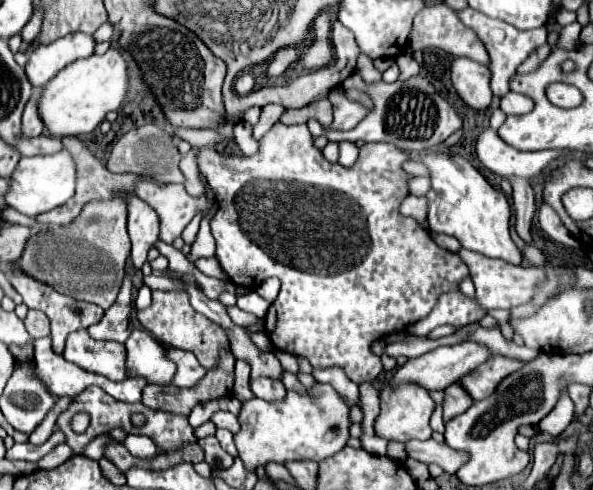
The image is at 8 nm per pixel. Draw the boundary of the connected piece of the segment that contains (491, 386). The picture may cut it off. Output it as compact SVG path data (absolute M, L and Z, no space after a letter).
M491 356L477 370L473 370L465 378L461 378L461 384L469 394L473 394L471 398L483 400L497 390L497 386L501 384L503 378L521 370L521 366L523 366L521 360L513 360L513 358L505 358L505 356Z

